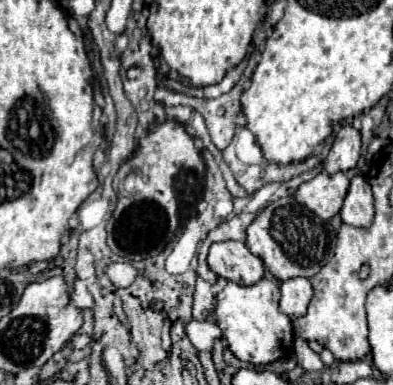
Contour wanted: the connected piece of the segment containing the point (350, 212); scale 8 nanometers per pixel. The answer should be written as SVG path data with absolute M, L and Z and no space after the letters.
M354 174L340 210L342 222L352 224L352 226L370 226L374 218L374 200L372 200L372 190L362 174Z

